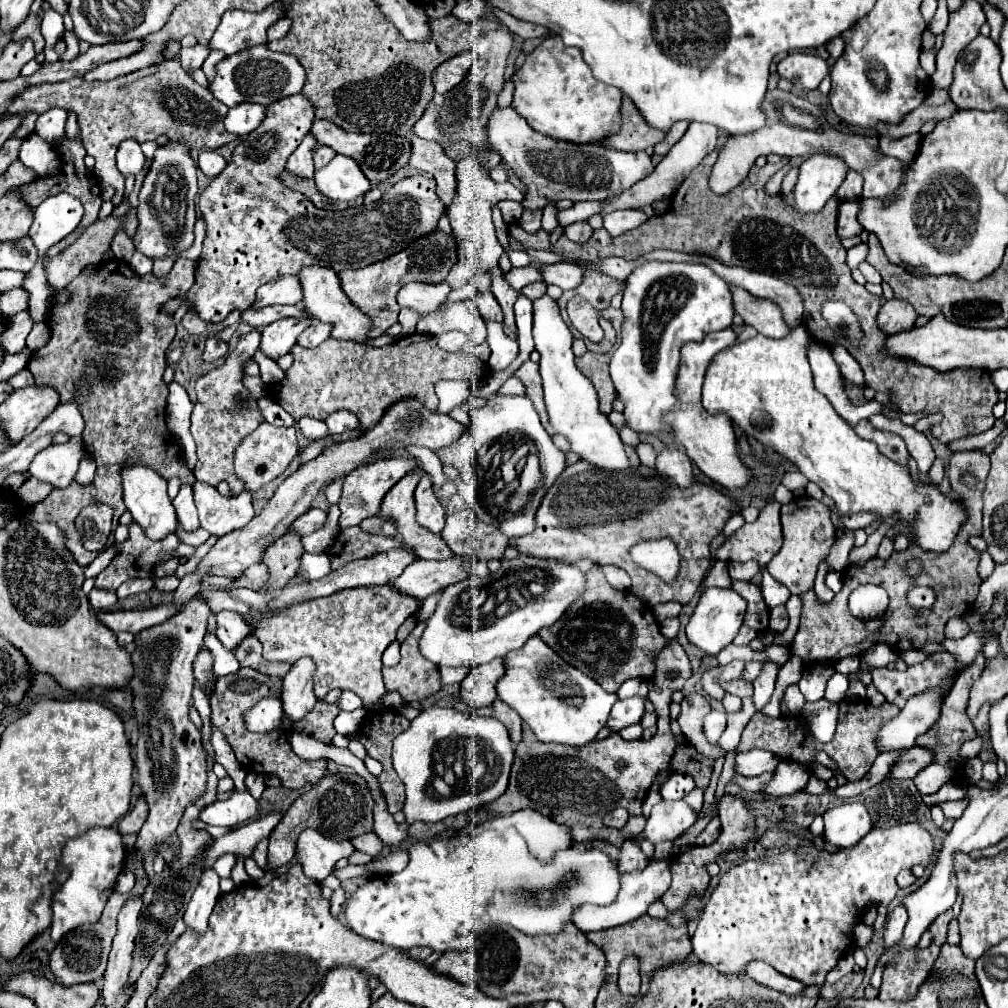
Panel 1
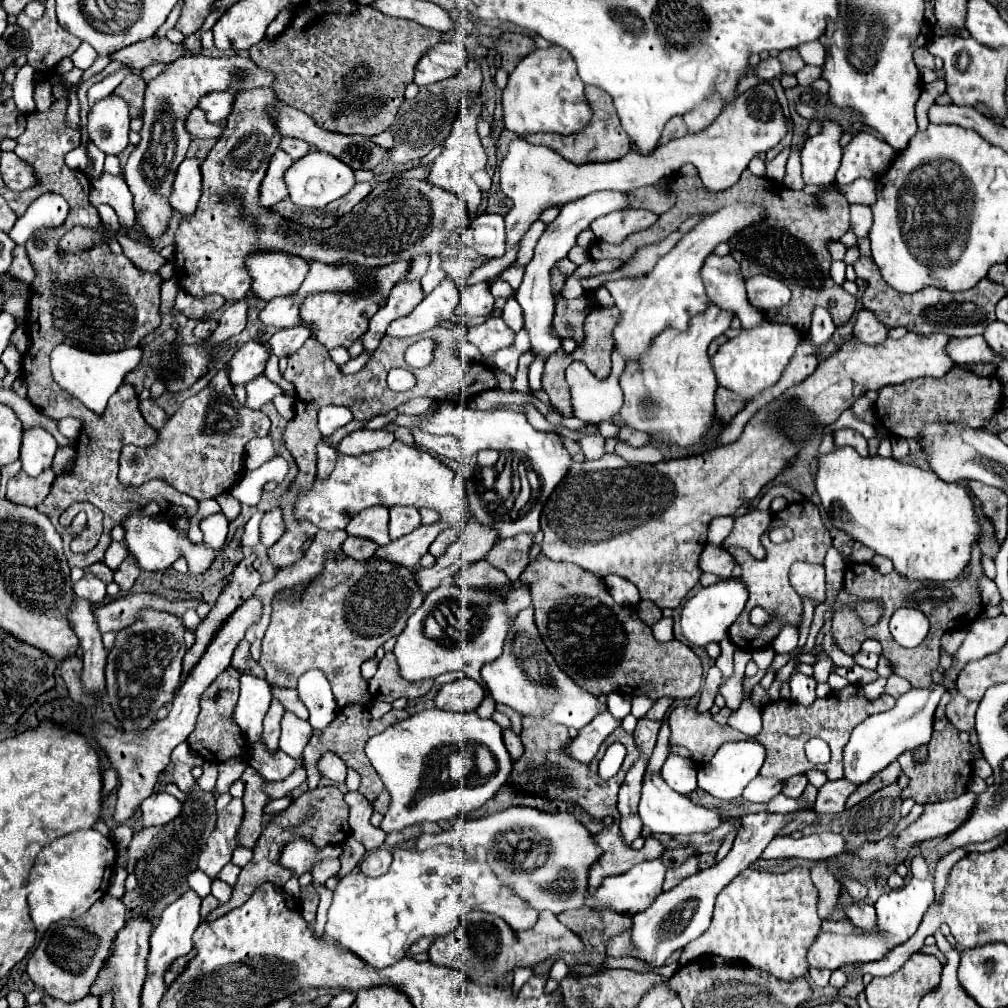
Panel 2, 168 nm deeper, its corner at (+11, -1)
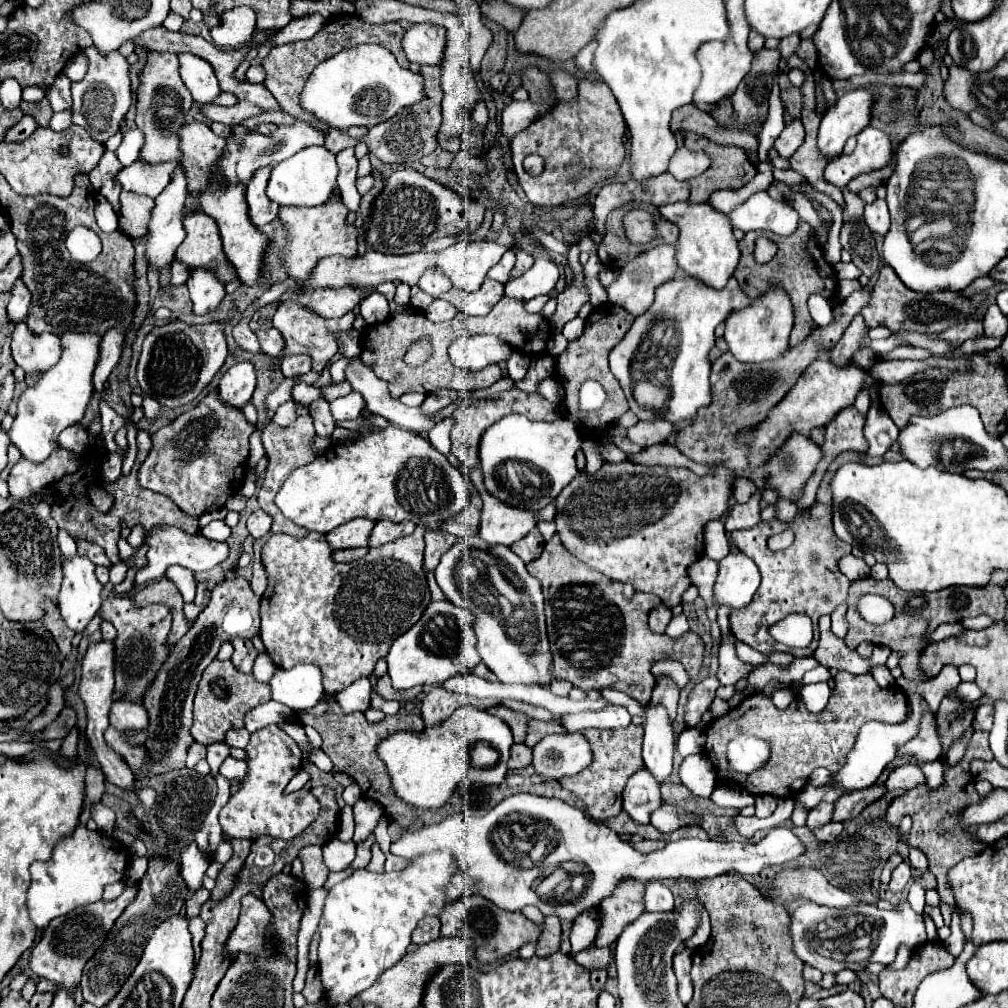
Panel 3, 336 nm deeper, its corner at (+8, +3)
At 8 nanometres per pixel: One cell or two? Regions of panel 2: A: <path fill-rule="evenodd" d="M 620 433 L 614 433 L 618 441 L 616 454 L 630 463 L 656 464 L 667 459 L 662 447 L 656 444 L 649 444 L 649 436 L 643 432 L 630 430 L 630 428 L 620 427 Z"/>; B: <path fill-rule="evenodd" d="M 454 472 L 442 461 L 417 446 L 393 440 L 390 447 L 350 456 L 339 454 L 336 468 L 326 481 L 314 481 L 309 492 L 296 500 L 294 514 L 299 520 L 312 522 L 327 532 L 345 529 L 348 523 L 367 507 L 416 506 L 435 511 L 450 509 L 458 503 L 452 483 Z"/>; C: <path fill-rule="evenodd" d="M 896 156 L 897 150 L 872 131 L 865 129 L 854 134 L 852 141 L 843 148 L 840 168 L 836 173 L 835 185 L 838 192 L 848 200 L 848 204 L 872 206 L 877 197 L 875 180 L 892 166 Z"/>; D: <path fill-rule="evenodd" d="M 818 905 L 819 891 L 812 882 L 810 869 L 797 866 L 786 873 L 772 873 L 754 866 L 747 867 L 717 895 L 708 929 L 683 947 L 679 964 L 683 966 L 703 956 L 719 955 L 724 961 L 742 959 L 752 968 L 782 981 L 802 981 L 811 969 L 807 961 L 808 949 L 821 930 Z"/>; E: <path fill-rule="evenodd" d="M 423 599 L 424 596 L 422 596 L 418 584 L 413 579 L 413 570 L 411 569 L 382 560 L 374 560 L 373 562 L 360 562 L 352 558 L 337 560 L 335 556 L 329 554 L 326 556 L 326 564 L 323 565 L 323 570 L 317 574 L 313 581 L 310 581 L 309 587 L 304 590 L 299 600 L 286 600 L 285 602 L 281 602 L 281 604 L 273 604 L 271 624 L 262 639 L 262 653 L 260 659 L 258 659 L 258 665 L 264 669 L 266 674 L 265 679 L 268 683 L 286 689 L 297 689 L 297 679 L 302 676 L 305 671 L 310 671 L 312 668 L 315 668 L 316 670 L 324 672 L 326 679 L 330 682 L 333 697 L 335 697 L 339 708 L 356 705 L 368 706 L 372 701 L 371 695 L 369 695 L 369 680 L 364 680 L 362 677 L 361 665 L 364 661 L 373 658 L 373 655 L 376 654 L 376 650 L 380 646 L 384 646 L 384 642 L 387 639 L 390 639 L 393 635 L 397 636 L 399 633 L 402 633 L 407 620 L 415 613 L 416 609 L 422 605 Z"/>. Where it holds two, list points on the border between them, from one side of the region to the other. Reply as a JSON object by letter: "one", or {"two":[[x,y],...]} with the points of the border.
{"A":{"two":[[618,442],[625,440],[632,446],[648,444]]},"B":"one","C":{"two":[[874,180],[872,178],[858,177],[851,183],[837,186]]},"D":"one","E":"one"}

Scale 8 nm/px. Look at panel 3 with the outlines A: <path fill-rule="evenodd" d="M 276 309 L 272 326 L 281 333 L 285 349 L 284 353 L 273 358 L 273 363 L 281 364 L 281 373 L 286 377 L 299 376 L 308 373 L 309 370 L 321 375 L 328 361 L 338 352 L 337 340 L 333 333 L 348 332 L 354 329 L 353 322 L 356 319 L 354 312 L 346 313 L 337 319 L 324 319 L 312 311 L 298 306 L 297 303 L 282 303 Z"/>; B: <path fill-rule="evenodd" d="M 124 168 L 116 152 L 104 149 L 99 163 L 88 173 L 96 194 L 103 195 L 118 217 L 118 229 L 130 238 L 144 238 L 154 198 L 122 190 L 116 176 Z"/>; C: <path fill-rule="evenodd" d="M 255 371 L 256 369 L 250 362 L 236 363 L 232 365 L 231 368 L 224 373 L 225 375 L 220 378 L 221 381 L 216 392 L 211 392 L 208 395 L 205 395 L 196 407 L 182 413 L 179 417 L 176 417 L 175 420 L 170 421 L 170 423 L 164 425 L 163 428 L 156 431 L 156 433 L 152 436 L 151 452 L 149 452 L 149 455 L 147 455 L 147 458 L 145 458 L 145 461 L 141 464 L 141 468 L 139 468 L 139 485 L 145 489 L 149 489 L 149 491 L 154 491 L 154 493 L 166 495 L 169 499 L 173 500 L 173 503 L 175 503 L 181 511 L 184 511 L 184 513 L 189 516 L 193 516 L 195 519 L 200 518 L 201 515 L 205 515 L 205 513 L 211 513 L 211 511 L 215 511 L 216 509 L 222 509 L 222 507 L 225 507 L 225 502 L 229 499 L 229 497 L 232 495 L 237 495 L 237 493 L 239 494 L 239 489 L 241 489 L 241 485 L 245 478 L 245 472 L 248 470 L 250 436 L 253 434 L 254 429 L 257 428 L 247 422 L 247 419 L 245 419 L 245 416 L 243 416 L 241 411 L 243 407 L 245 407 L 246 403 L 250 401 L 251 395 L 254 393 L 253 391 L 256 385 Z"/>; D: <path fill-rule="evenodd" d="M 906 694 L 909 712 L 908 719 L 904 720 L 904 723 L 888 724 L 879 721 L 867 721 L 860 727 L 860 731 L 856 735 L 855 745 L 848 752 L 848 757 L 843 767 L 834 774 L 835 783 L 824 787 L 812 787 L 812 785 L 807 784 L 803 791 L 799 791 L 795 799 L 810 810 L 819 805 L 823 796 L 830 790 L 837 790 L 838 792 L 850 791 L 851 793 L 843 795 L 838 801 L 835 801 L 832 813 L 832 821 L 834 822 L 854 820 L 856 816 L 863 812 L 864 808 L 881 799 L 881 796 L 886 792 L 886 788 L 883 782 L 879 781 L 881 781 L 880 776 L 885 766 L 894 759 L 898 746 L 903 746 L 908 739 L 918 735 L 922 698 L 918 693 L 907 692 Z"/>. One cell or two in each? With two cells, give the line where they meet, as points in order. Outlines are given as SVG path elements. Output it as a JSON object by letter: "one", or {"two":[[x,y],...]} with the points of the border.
{"A":{"two":[[280,363],[288,355],[302,353],[306,354],[311,360],[311,369]]},"B":{"two":[[122,190],[119,194],[120,218]]},"C":{"two":[[216,391],[217,397],[222,402],[240,410]]},"D":{"two":[[879,782],[861,789],[854,789],[851,792]]}}

